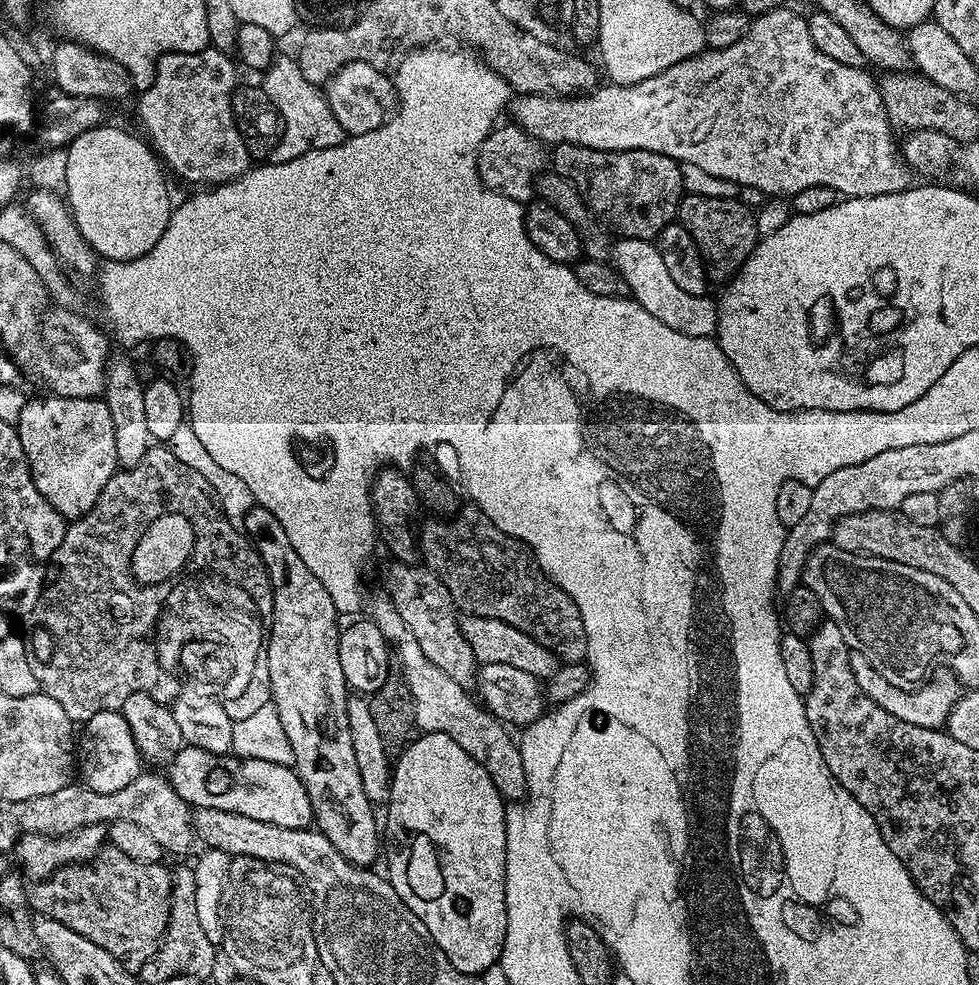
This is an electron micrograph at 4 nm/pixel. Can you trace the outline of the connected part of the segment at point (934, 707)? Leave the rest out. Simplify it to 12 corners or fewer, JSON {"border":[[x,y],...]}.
{"border":[[850,654],[858,686],[882,710],[919,728],[943,729],[962,695],[951,674],[907,692],[862,654]]}

